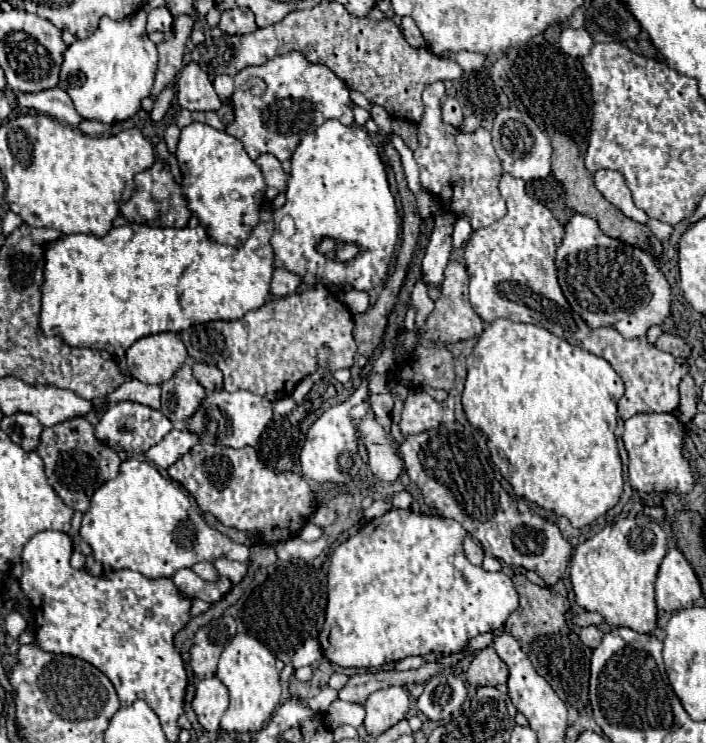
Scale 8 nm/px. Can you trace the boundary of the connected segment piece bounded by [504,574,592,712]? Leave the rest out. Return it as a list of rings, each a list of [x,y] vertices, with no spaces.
[[[516,574],[512,578],[516,584],[516,592],[520,594],[520,608],[518,612],[510,614],[510,618],[504,624],[504,632],[518,638],[522,650],[526,650],[526,656],[532,660],[532,666],[550,686],[554,692],[570,706],[574,706],[578,712],[588,708],[588,678],[590,678],[590,656],[592,650],[584,646],[578,638],[578,634],[572,634],[566,616],[570,614],[570,602],[566,596],[532,584],[524,578],[524,574]]]

